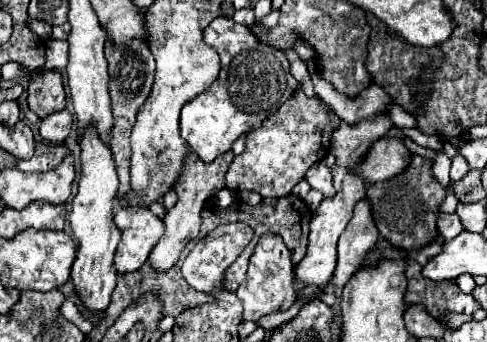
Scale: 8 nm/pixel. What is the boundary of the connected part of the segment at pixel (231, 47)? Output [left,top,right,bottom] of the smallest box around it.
[181,18,297,162]

